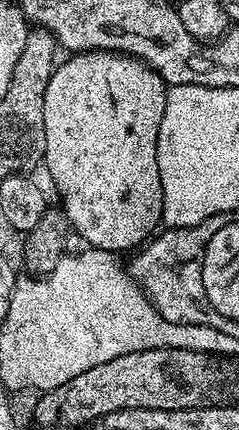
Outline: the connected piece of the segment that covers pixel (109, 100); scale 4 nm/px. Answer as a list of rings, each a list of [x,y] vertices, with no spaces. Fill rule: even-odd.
[[[76,53],[66,59],[68,61],[60,60],[56,64],[49,79],[49,87],[45,87],[45,170],[47,169],[60,199],[63,200],[61,208],[67,215],[70,228],[83,235],[92,249],[104,249],[107,253],[123,255],[126,249],[138,250],[160,228],[163,219],[163,188],[157,167],[157,135],[161,119],[165,115],[169,87],[161,79],[161,75],[157,75],[157,71],[150,69],[144,61],[122,53]]]

